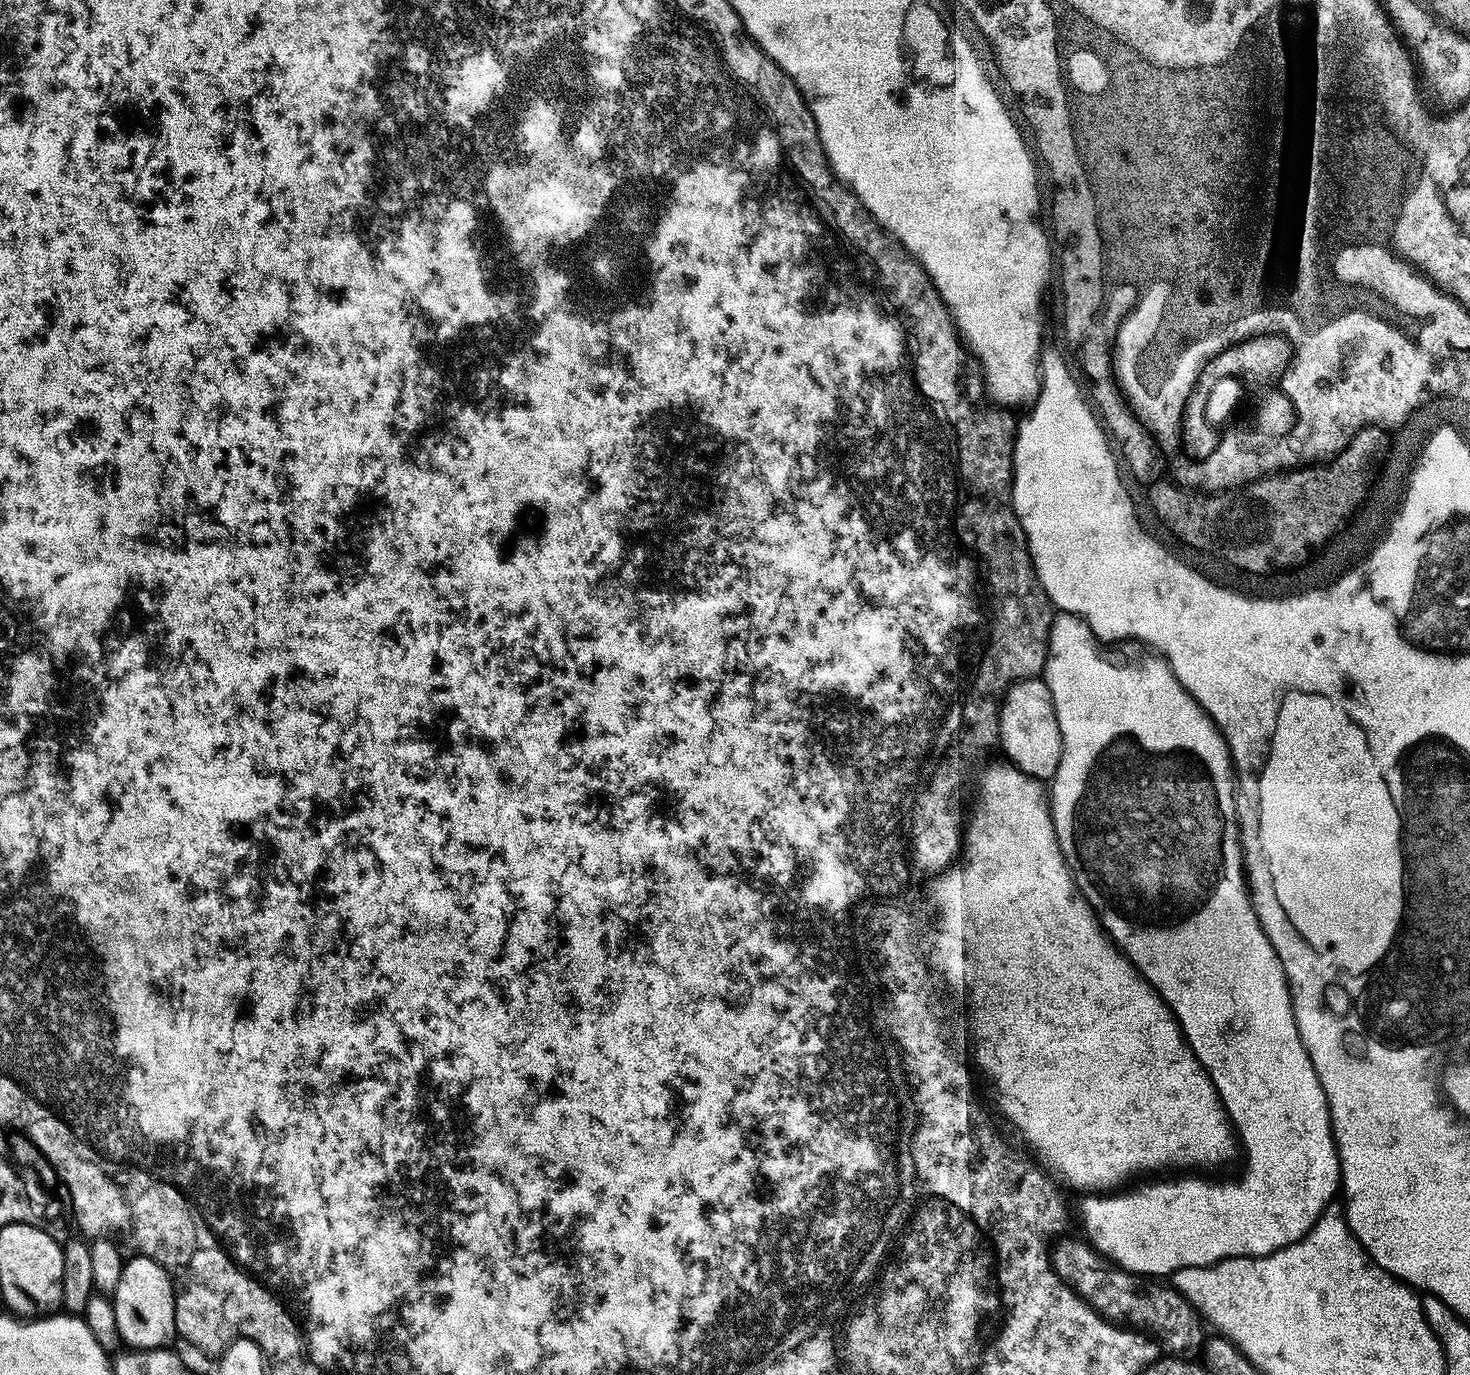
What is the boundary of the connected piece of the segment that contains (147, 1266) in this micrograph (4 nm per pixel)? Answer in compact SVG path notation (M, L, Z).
M139 1254L133 1255L124 1265L118 1278L118 1286L111 1297L112 1309L116 1312L116 1321L121 1341L129 1349L168 1348L176 1334L176 1294L172 1286L172 1277L168 1269L158 1262Z

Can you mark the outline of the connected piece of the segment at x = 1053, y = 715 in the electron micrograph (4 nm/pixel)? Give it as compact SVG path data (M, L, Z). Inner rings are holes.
M1043 679L1018 680L1004 694L1000 705L1000 734L999 747L1004 747L1004 752L1009 761L1016 765L1021 772L1032 776L1041 782L1051 781L1058 770L1059 759L1062 758L1062 734L1058 726L1058 714L1054 710L1052 695L1047 683Z

